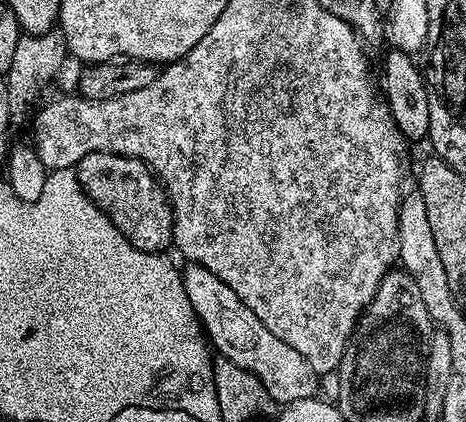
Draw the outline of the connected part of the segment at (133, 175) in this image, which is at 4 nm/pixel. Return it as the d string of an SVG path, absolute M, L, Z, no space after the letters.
M98 151L81 157L73 170L87 198L95 202L103 218L113 221L119 233L134 247L158 255L174 244L173 213L167 192L140 159Z

